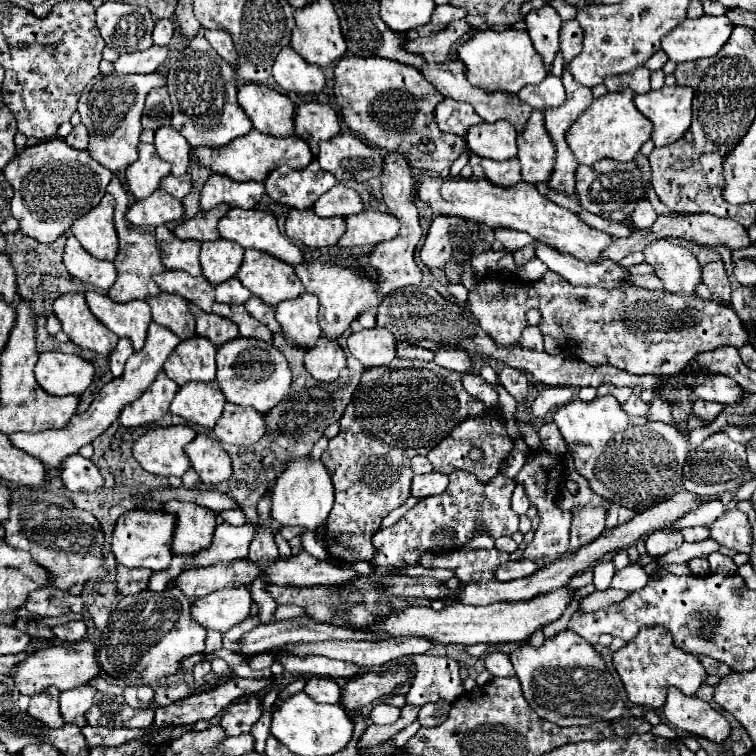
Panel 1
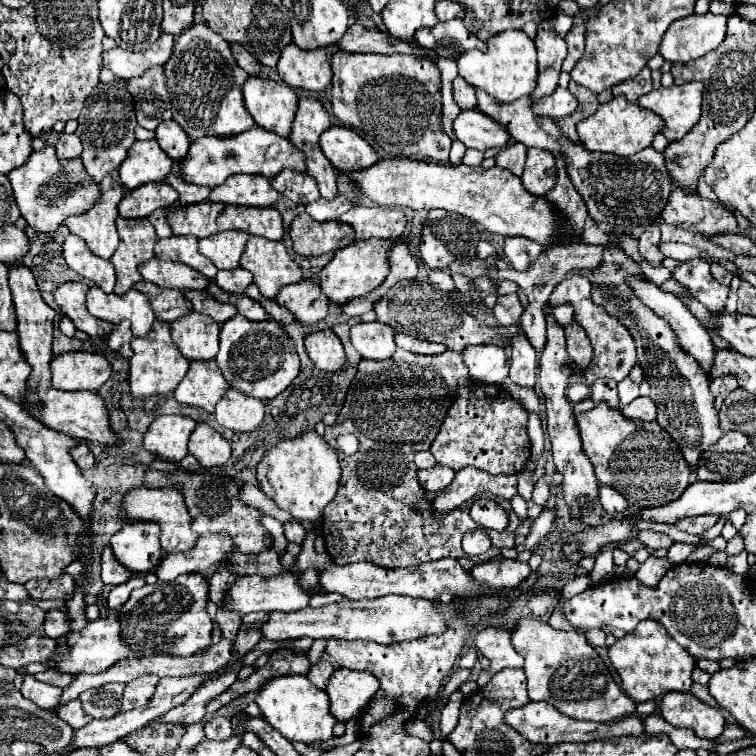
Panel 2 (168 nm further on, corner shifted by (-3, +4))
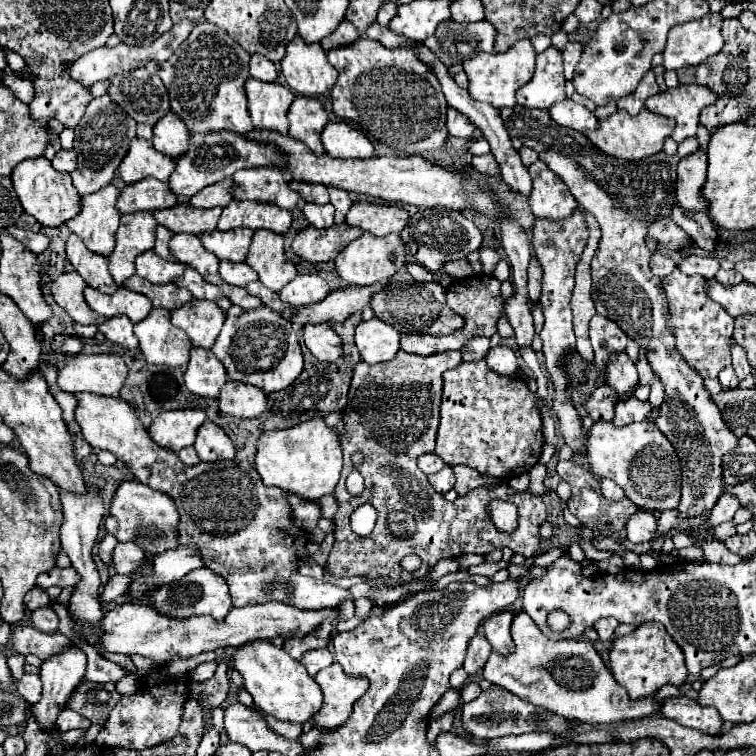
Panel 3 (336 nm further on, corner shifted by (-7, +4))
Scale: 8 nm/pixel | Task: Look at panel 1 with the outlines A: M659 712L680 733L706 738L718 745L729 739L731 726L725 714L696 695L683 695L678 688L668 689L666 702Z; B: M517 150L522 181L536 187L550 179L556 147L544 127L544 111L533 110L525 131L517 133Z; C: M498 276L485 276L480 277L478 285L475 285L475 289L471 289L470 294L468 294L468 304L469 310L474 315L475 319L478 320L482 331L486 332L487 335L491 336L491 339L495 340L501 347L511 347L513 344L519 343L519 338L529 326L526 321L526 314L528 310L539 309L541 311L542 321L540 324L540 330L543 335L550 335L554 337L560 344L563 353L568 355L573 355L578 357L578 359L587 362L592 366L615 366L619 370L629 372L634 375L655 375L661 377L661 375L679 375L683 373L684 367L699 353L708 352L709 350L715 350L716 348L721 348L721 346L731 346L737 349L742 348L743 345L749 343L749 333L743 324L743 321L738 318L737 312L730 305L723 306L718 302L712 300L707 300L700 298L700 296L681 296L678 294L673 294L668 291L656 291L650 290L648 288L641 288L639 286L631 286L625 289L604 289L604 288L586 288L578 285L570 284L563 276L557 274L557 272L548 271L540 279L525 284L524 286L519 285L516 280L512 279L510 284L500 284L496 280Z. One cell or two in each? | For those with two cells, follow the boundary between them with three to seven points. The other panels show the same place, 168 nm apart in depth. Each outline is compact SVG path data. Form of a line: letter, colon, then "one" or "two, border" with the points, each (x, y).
A: one
B: one
C: one

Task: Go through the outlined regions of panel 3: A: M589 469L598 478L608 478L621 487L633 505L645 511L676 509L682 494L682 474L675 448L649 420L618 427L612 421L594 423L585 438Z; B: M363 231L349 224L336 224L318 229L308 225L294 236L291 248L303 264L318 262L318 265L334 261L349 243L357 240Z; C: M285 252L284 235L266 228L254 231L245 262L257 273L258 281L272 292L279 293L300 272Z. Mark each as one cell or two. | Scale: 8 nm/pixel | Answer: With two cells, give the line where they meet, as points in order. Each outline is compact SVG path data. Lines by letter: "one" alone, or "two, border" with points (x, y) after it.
A: one
B: one
C: one

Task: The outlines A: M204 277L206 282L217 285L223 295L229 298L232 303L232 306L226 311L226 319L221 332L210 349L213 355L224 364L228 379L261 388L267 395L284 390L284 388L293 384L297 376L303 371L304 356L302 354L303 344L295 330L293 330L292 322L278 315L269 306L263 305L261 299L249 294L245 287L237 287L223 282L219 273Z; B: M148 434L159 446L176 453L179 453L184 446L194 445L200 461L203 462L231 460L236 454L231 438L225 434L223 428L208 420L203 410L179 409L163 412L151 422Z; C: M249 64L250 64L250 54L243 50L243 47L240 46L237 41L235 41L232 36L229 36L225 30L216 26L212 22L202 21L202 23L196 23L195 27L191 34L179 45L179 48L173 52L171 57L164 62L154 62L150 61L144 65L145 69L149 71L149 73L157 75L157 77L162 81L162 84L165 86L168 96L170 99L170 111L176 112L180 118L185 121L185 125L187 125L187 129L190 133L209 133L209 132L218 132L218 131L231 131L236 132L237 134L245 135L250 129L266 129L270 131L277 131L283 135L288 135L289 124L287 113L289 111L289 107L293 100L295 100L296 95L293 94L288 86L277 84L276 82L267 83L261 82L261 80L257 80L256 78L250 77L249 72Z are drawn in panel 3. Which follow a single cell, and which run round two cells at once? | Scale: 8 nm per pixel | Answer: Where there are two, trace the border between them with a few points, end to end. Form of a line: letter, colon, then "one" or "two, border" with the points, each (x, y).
A: two, border (261, 303), (257, 307), (250, 309), (244, 309), (236, 304), (232, 305)
B: two, border (206, 417), (196, 430), (194, 444)
C: two, border (250, 77), (244, 82), (243, 89), (247, 100), (246, 109), (254, 127)

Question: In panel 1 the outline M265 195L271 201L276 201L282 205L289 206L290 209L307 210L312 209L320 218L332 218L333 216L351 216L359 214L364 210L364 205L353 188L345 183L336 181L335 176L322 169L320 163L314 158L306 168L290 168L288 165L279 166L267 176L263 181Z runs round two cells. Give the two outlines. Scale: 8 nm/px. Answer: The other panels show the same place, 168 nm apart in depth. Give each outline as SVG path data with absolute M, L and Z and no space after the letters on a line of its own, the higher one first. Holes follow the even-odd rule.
M314 158L306 168L279 166L263 181L265 195L290 209L307 210L322 194L337 184L335 176L322 169Z
M337 181L334 187L322 194L318 200L315 200L314 206L311 209L320 218L341 216L341 218L345 219L346 216L362 212L364 205L360 195L353 188Z

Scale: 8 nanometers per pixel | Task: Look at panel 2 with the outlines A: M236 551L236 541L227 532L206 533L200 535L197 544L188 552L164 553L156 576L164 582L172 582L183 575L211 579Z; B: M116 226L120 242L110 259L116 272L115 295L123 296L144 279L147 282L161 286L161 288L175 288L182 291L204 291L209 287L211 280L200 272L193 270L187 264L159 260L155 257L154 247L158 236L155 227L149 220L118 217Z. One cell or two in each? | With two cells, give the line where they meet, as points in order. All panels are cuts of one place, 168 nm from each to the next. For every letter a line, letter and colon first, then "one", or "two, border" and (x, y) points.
A: one
B: two, border (154, 257), (144, 261), (138, 267), (138, 271), (144, 278)

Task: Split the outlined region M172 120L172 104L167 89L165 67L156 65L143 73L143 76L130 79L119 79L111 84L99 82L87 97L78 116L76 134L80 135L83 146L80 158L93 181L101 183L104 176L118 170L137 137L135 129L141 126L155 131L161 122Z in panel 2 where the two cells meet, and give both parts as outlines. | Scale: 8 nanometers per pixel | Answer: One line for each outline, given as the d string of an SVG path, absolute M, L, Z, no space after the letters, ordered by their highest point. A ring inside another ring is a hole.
M156 65L143 76L128 79L138 126L155 131L161 122L172 120L172 104L167 89L165 67Z
M119 79L111 84L99 82L93 89L92 95L87 97L78 116L78 128L76 134L80 135L83 146L80 158L93 181L101 183L104 176L111 175L118 170L124 160L128 158L129 152L137 137L135 129L138 126L134 102L129 93L128 79Z

